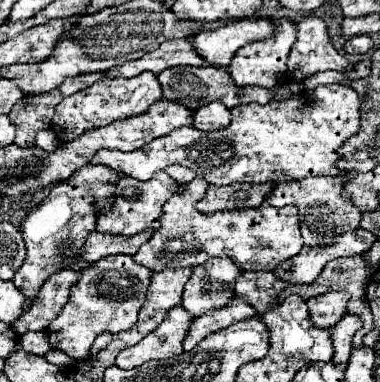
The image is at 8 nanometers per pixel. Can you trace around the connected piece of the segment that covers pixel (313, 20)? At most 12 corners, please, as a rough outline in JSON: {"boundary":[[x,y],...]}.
{"boundary":[[316,16],[296,24],[288,78],[302,82],[324,70],[350,72],[354,64],[334,50]]}

